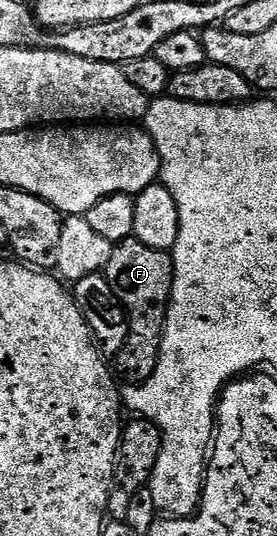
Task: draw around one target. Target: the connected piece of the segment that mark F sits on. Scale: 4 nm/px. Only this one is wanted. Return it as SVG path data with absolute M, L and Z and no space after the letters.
M136 237L118 242L111 250L111 258L105 270L107 282L115 288L117 299L127 308L129 332L125 353L131 357L143 357L136 367L136 378L146 379L157 367L157 335L162 334L167 322L167 304L171 301L175 263L166 249L154 249L141 243Z

